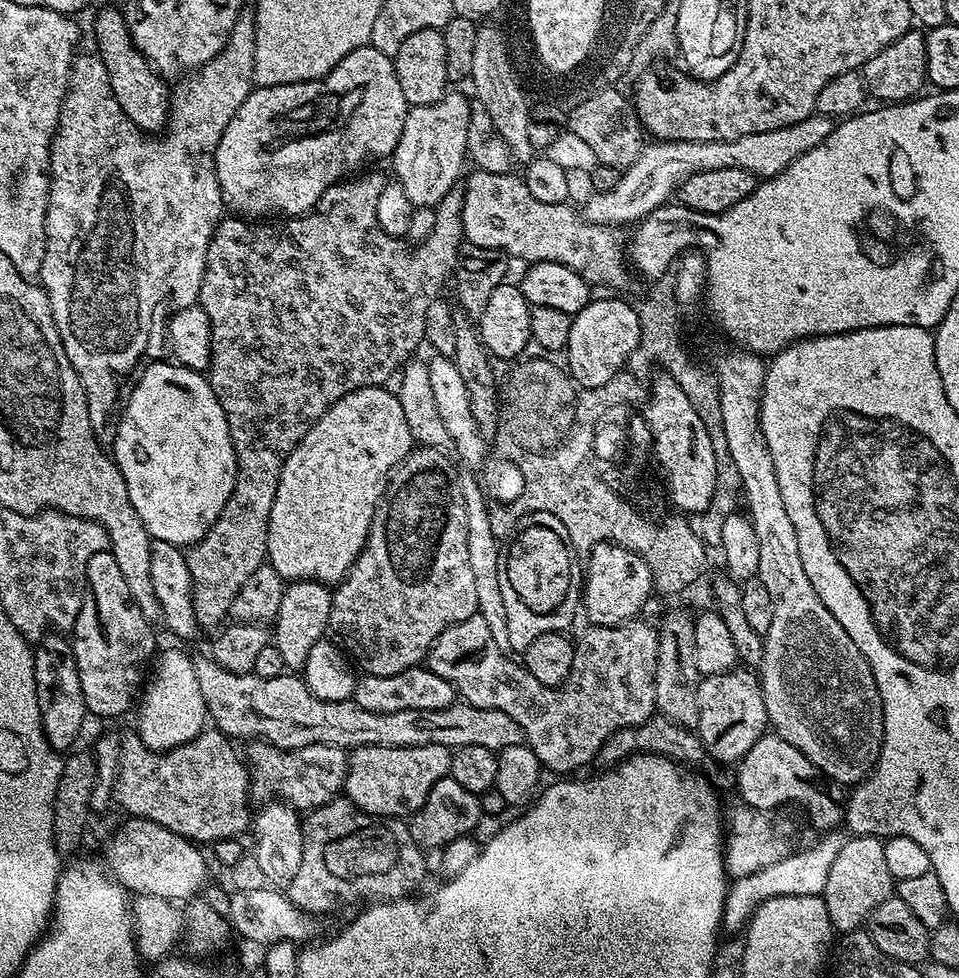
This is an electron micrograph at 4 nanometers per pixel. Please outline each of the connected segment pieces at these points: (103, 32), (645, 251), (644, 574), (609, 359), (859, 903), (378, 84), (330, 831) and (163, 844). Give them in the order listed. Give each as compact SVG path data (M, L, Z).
M104 8L96 16L96 48L98 59L104 64L104 74L110 78L110 86L114 90L114 98L118 98L118 106L134 126L138 126L145 134L160 134L168 123L170 107L170 88L164 85L156 68L149 63L147 57L137 50L128 29L128 20L116 8Z
M679 202L658 206L631 229L632 236L630 232L630 239L626 244L626 255L631 267L637 273L640 271L642 275L650 276L649 278L663 275L675 265L681 253L689 247L688 240L692 240L697 249L704 249L704 228L700 228L696 220L713 220L713 218L714 214L695 212L693 208L688 208Z
M612 543L609 548L592 548L592 573L584 576L582 585L582 612L588 615L592 626L626 624L637 619L648 595L653 595L652 567L641 556Z
M620 298L591 299L576 313L570 326L570 342L566 349L567 371L571 379L596 387L606 381L612 372L619 372L627 365L631 352L639 344L639 322L633 305Z
M849 835L847 839L841 843L838 858L834 858L834 863L830 865L830 875L826 878L826 886L822 893L826 902L826 914L830 914L832 927L840 934L863 929L868 923L870 913L882 906L882 902L886 902L894 892L894 881L889 868L886 867L884 840L879 836L854 835Z
M365 46L355 48L334 70L330 70L322 78L317 80L307 80L297 84L279 84L262 88L256 86L238 107L237 113L230 118L222 138L218 142L216 151L216 173L218 174L218 186L224 199L225 209L237 217L243 218L268 218L264 216L276 216L274 218L299 218L305 212L311 212L314 205L320 201L322 194L332 184L338 184L341 180L359 173L363 164L368 164L371 160L380 160L391 157L398 146L398 138L402 134L402 126L406 122L406 114L409 110L406 102L406 94L402 94L402 86L398 86L398 74L393 57L382 54L377 48Z
M337 798L321 808L311 809L302 820L304 849L297 876L292 879L286 892L288 899L293 900L304 912L323 918L327 912L336 912L347 904L358 903L359 900L387 902L415 893L412 891L419 886L420 879L426 874L426 864L396 862L384 872L344 872L344 874L330 868L330 852L334 844L336 850L370 850L368 846L364 846L364 830L370 828L388 830L396 819L395 816L371 816L347 798Z
M139 818L125 819L125 824L113 834L104 848L103 863L106 865L113 879L119 881L123 887L136 896L150 895L173 902L191 901L199 897L208 880L208 864L199 852L197 845L184 836L174 834L174 830L166 830L166 826L158 826L158 822L141 820Z

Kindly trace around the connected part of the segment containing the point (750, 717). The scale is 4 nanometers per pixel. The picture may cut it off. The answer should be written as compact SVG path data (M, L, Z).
M748 668L705 675L698 688L698 720L696 732L705 753L718 762L739 763L769 727L759 677Z

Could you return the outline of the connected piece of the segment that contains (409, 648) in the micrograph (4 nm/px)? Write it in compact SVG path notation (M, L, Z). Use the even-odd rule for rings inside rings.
M423 446L413 447L408 456L401 464L397 464L392 475L388 478L388 486L384 489L384 496L376 508L372 519L372 525L368 531L368 537L364 543L363 550L358 558L352 563L352 569L348 575L335 585L332 592L332 605L330 606L330 618L328 627L331 635L342 645L344 652L354 661L355 667L361 673L370 676L389 676L390 674L402 674L402 670L415 668L425 663L428 652L435 644L435 640L443 634L452 624L462 622L466 618L477 615L478 590L474 587L474 569L470 567L470 546L466 546L466 526L452 526L452 510L458 503L455 495L448 496L447 480L455 481L458 471L452 465L452 460L441 449L425 448Z

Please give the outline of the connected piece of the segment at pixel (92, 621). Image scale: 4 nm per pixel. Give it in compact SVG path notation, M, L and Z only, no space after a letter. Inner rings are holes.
M111 550L94 554L86 566L88 587L76 624L70 629L70 647L76 659L84 707L96 716L120 716L137 699L156 648L153 625L142 614L122 576L122 566Z

